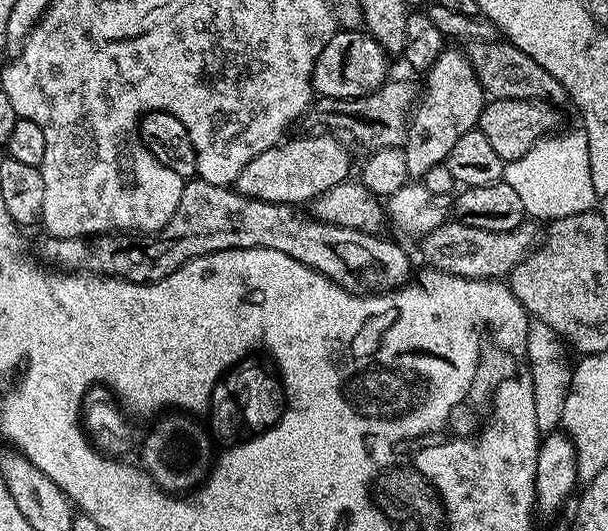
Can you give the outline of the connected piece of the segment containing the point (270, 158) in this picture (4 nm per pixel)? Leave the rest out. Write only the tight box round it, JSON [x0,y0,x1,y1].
[235,133,350,207]

